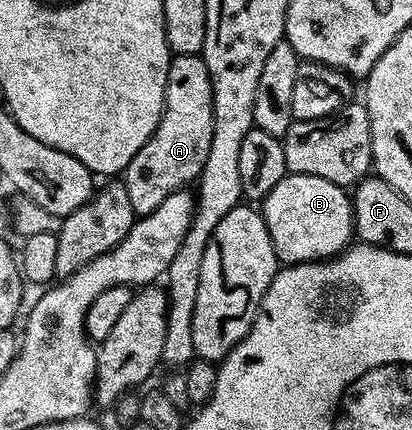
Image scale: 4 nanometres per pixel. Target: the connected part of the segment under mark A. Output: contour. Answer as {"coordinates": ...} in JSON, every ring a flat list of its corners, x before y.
{"coordinates":[[172,55,166,77,164,112,146,145,130,157,130,165,122,172,122,182,136,216,154,213,170,193,185,190,199,180,213,133,214,93,206,61,200,55]]}

